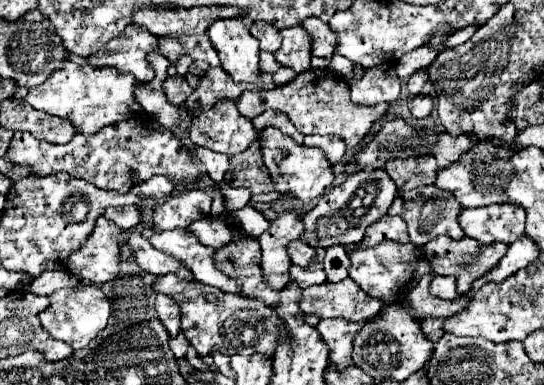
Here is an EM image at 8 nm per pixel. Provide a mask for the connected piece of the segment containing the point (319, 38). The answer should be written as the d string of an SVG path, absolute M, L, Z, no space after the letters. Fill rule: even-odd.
M314 16L312 18L304 18L300 22L300 26L310 34L312 34L312 54L314 56L332 56L332 48L334 48L334 36L332 36L332 30L328 28L326 22L322 20L316 20Z

